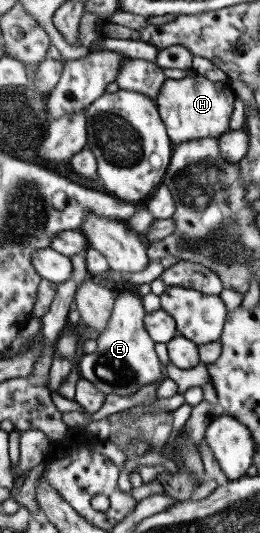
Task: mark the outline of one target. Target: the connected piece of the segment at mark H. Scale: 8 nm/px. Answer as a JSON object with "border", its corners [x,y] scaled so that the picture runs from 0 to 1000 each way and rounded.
{"border":[[[735,139],[692,148],[631,148],[596,193],[638,251],[665,272],[762,261],[835,261],[881,246],[877,225],[892,214],[904,176],[854,152],[815,154],[785,141]]]}

